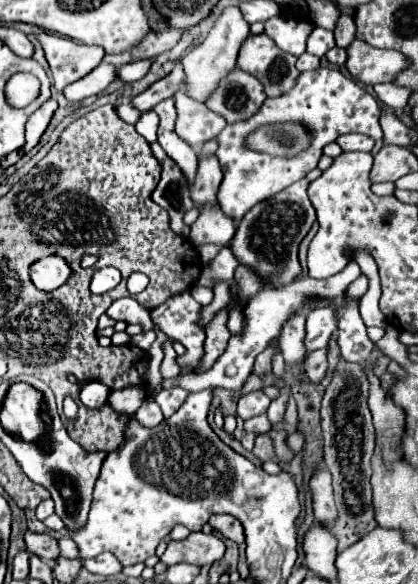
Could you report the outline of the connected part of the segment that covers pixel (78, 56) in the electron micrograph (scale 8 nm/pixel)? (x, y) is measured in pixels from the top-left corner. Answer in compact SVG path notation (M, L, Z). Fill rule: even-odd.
M40 32L36 38L46 54L58 90L64 90L64 86L84 78L100 64L104 56L104 50L98 46L80 44L50 32Z

